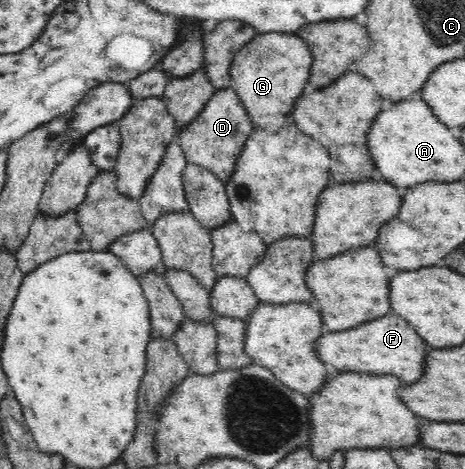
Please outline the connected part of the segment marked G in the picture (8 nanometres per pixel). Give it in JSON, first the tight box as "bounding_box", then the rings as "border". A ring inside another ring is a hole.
{"bounding_box":[230,32,313,133],"border":[[[268,32],[258,33],[249,44],[245,44],[231,64],[230,86],[241,98],[242,104],[251,117],[252,123],[265,129],[269,133],[278,133],[280,128],[284,126],[288,116],[293,112],[295,100],[301,96],[301,93],[309,89],[308,82],[311,76],[311,68],[313,66],[313,56],[309,46],[295,33],[284,32]]]}

